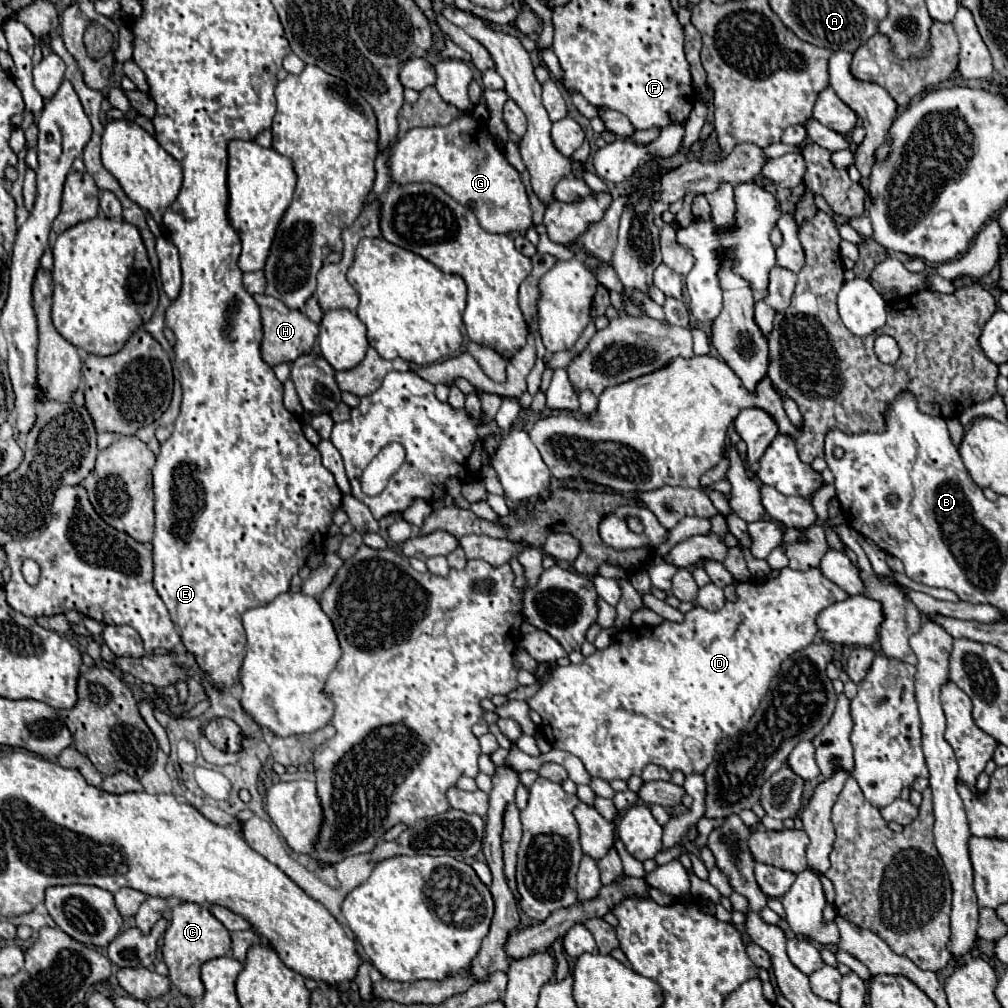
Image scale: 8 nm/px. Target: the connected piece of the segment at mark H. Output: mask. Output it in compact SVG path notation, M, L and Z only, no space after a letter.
M255 295L257 305L261 307L261 319L263 319L263 343L261 343L261 355L263 361L271 367L279 365L279 363L293 363L299 355L309 353L315 345L315 339L319 335L319 327L317 323L313 323L307 315L303 315L301 311L289 309L283 301L269 297L269 295Z

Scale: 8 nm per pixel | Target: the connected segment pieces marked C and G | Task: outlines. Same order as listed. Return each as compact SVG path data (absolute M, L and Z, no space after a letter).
M183 901L181 905L171 909L169 925L165 931L163 939L163 959L169 967L169 979L171 983L185 995L189 997L201 997L203 995L203 983L199 977L199 969L207 959L223 957L231 949L231 935L219 923L207 905L197 905L197 903L187 903Z
M461 113L457 119L453 119L449 125L443 125L443 127L413 127L413 129L409 129L409 131L405 133L405 137L397 139L397 143L393 143L391 149L389 149L389 175L391 175L391 183L397 183L397 185L407 185L407 183L433 183L433 185L441 187L441 189L443 189L447 195L451 195L457 203L469 207L469 209L475 213L475 217L479 219L479 225L481 225L485 231L489 231L489 233L511 233L511 231L523 233L523 231L527 231L527 229L533 225L533 223L531 223L529 197L527 197L525 185L521 183L519 171L507 161L507 155L505 155L503 145L499 145L499 143L495 141L495 137L489 133L487 121L485 121L485 119L477 119L473 113Z

